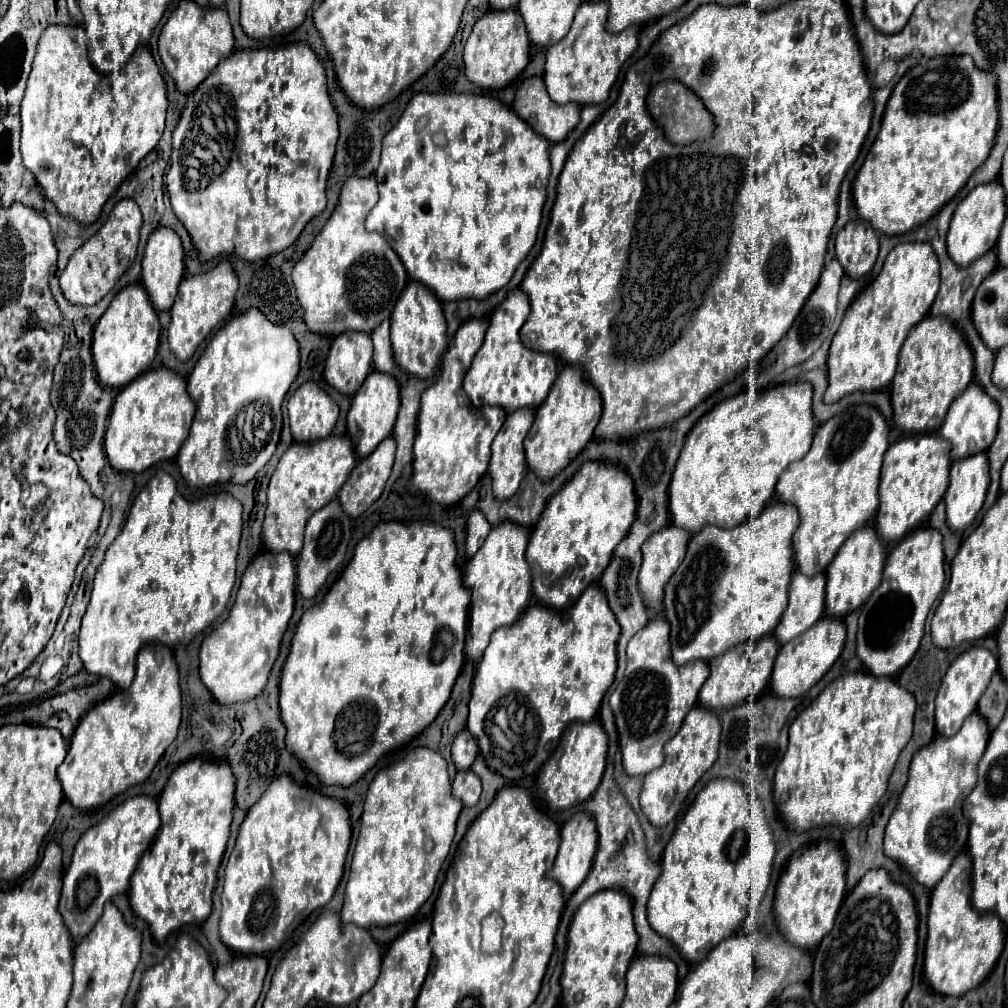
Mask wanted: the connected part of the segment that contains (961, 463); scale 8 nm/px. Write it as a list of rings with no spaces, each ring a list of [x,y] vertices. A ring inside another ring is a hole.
[[[974,454],[954,460],[950,468],[950,486],[944,494],[946,524],[954,532],[966,530],[984,504],[988,492],[988,460]]]

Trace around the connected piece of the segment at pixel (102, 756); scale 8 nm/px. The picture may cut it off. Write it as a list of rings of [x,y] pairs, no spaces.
[[[150,642],[138,654],[136,676],[130,688],[96,704],[76,728],[68,754],[58,768],[58,782],[66,800],[78,810],[92,810],[110,802],[126,788],[144,782],[176,738],[180,710],[178,666],[172,650],[160,642]]]

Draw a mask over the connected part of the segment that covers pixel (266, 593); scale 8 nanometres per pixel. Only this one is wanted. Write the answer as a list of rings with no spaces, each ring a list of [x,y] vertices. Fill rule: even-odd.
[[[262,552],[248,564],[228,620],[200,646],[200,678],[218,704],[246,702],[262,692],[294,612],[294,592],[294,562],[288,554],[282,558],[282,554]]]

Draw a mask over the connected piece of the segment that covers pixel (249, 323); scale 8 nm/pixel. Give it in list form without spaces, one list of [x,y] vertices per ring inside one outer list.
[[[250,308],[248,312],[240,314],[238,318],[232,318],[228,324],[224,324],[216,334],[214,338],[208,342],[204,354],[200,356],[198,364],[194,366],[190,378],[188,378],[188,394],[192,396],[192,400],[196,402],[196,416],[194,416],[194,422],[192,422],[192,428],[190,428],[190,434],[188,438],[184,440],[180,452],[178,452],[178,468],[180,468],[180,474],[184,476],[184,480],[188,482],[188,486],[192,490],[196,488],[202,488],[202,486],[210,486],[210,484],[216,484],[216,482],[234,482],[234,484],[246,484],[250,482],[258,470],[272,458],[274,450],[276,450],[276,444],[280,440],[280,430],[282,430],[282,400],[290,388],[290,384],[294,382],[296,374],[300,370],[300,350],[298,350],[298,342],[294,338],[294,334],[286,328],[286,326],[278,326],[278,324],[272,324],[260,310],[256,308]]]

